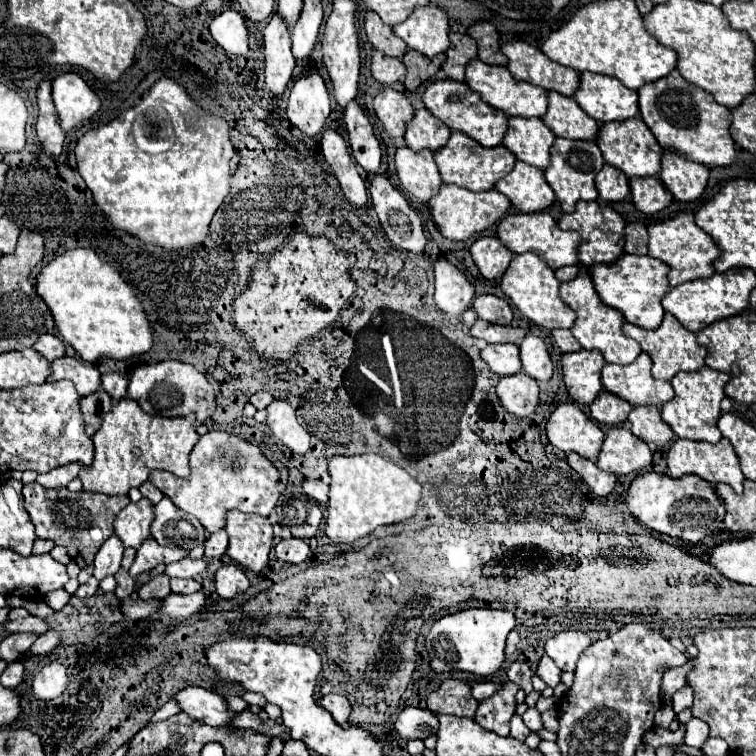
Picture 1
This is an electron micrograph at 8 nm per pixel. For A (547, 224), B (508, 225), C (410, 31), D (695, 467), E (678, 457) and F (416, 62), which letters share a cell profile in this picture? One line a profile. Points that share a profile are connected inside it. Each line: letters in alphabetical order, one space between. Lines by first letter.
A B
C
D E
F

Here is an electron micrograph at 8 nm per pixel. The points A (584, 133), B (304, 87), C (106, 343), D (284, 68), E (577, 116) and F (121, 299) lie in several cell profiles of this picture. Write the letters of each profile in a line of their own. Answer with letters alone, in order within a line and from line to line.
A E
B
C F
D

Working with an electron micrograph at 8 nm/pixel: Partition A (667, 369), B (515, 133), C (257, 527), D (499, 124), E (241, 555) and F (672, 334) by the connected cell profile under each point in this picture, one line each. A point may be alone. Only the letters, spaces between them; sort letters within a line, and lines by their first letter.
A F
B
C E
D

